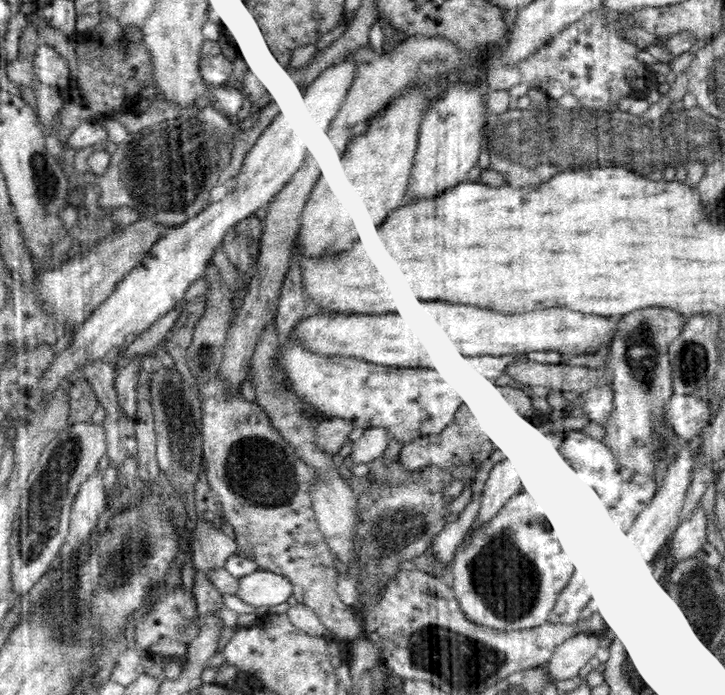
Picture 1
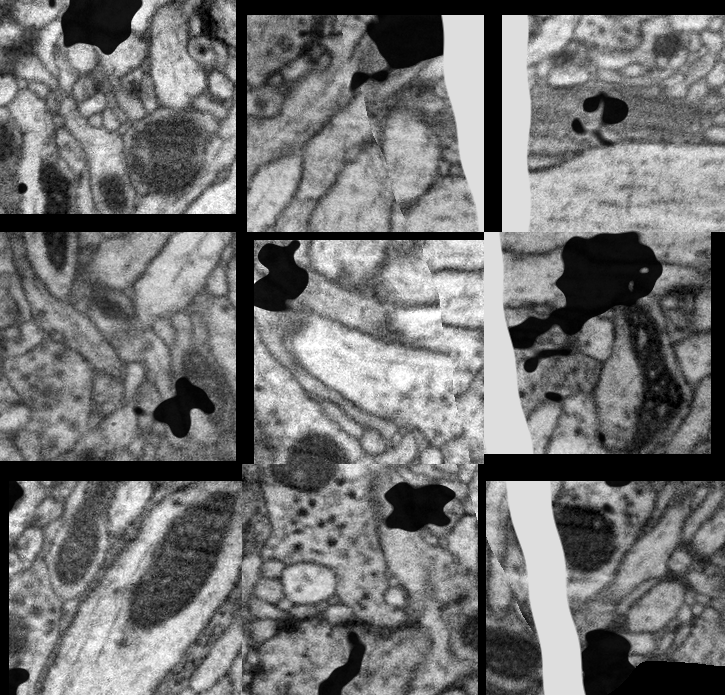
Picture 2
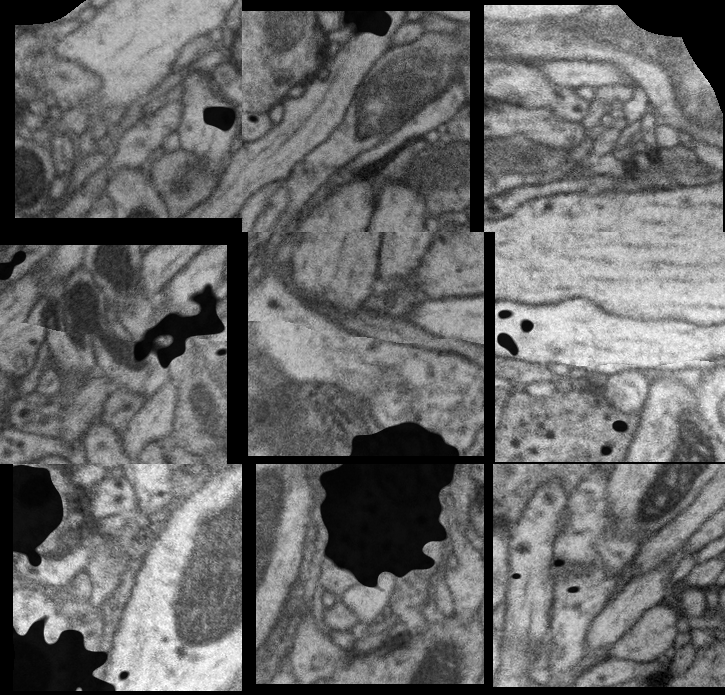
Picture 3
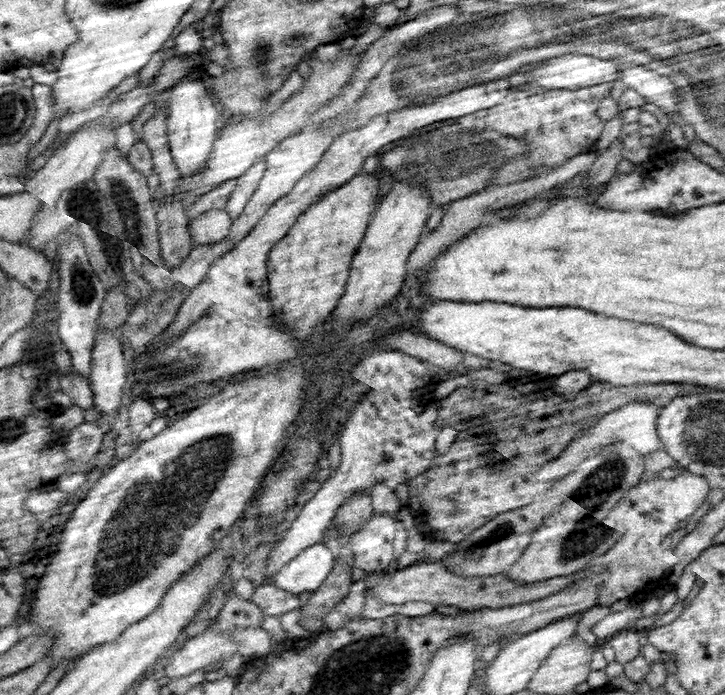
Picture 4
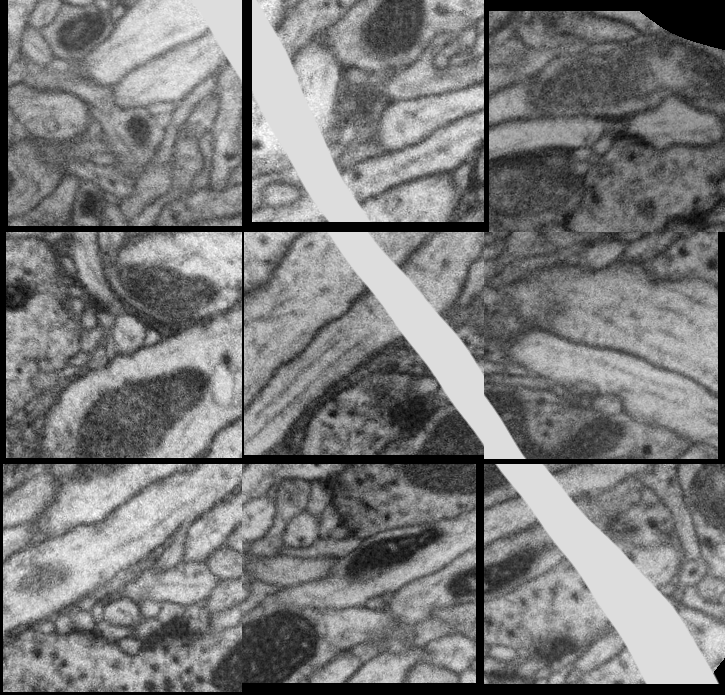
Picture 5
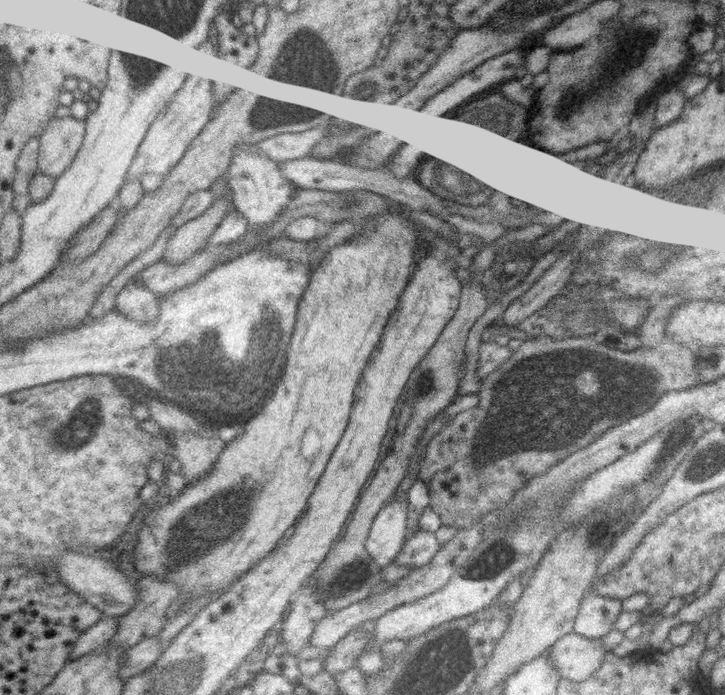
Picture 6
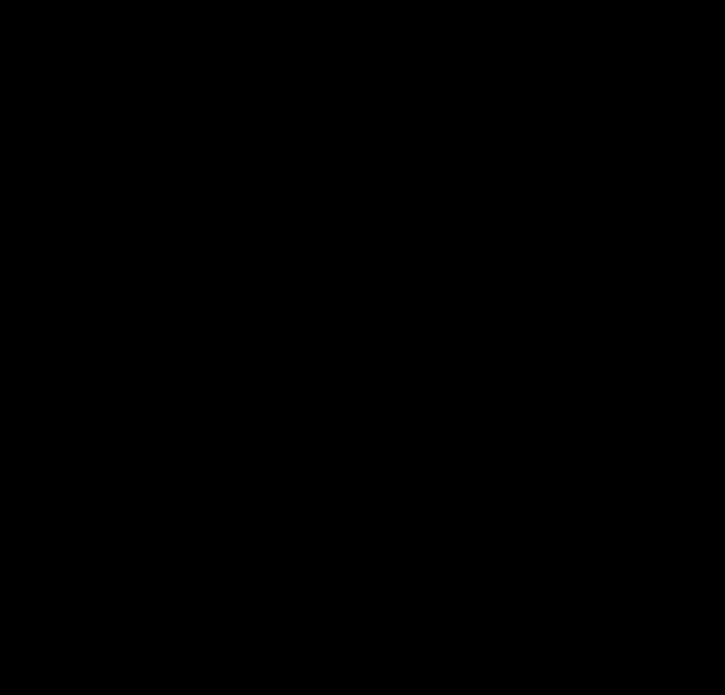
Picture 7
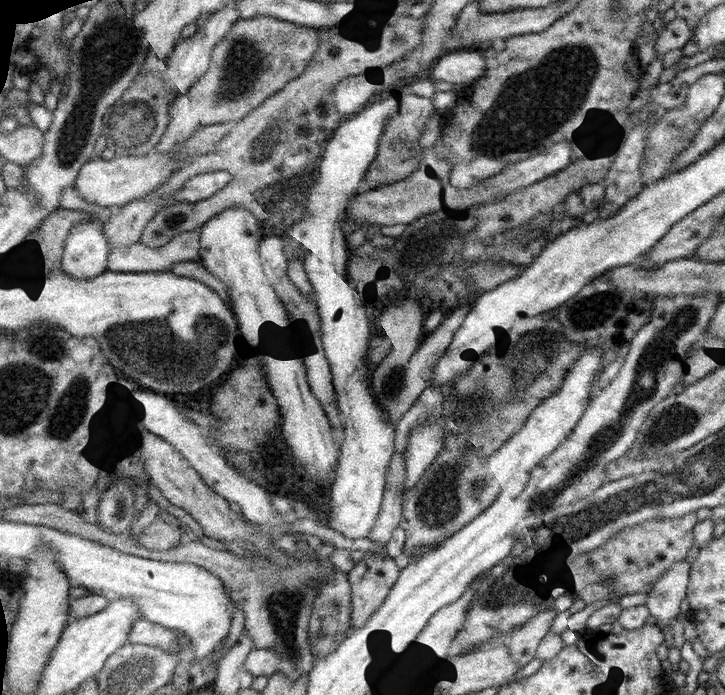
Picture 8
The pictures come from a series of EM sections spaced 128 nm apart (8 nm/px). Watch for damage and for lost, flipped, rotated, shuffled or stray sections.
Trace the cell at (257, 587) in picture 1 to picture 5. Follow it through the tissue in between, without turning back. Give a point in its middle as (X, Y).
(250, 522)

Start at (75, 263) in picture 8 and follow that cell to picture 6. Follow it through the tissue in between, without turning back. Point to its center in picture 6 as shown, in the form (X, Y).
(134, 300)

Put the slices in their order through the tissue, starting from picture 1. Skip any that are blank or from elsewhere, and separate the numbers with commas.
1, 2, 3, 4, 5, 6, 8

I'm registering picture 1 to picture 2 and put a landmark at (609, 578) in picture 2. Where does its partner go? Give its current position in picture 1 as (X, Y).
(528, 622)

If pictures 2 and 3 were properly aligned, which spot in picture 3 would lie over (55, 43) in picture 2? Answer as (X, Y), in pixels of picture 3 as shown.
(60, 70)

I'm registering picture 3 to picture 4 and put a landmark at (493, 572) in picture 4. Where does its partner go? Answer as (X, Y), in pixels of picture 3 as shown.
(556, 551)

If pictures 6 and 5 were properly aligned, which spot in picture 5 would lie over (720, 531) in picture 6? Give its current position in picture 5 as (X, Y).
(576, 629)

